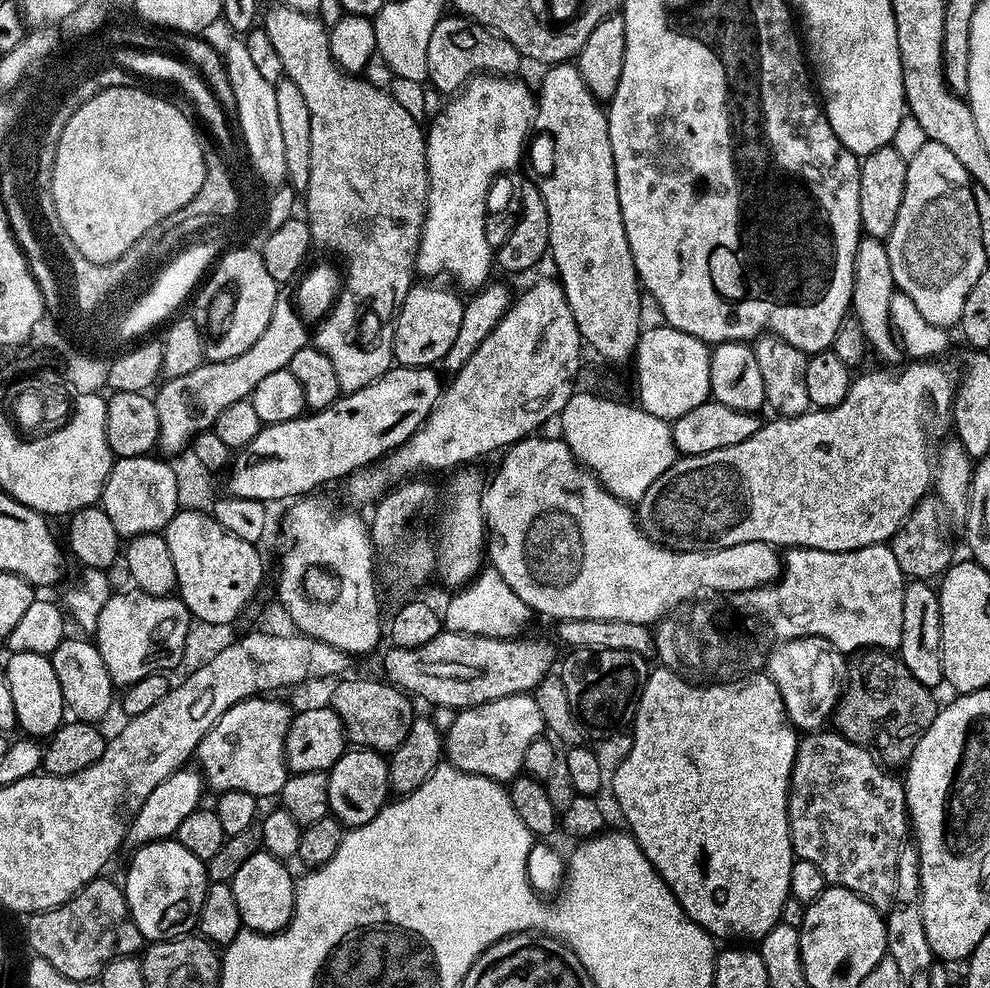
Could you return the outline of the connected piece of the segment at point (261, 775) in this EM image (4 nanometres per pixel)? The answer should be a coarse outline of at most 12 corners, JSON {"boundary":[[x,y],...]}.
{"boundary":[[250,696],[194,756],[205,785],[279,797],[293,709]]}

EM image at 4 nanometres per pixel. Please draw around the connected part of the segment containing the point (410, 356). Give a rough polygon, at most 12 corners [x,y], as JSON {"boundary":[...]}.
{"boundary":[[413,283],[396,315],[397,365],[443,361],[462,326],[461,293]]}

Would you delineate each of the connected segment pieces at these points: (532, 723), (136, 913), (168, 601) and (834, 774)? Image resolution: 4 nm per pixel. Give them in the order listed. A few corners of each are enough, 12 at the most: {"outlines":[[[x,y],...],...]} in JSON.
{"outlines":[[[532,694],[457,711],[447,763],[511,782],[545,731]],[[174,838],[141,844],[122,887],[145,941],[195,933],[210,883]],[[179,595],[109,596],[94,633],[116,686],[175,670]],[[835,730],[796,745],[792,851],[880,913],[904,782]]]}

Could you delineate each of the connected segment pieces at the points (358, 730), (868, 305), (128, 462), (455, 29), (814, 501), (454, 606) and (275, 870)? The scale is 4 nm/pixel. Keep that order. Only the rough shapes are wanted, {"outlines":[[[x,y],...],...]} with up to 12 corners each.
{"outlines":[[[344,678],[330,707],[355,747],[391,754],[413,701],[383,679]],[[861,235],[850,312],[884,360],[902,356],[887,243]],[[119,457],[99,498],[121,538],[163,533],[178,472]],[[459,14],[440,17],[427,83],[455,94],[474,76],[512,76],[519,50]],[[940,362],[680,456],[634,511],[675,552],[891,541],[934,484]],[[491,566],[442,608],[447,631],[516,638],[530,609]],[[259,851],[230,881],[241,925],[282,932],[296,909],[289,865]]]}

